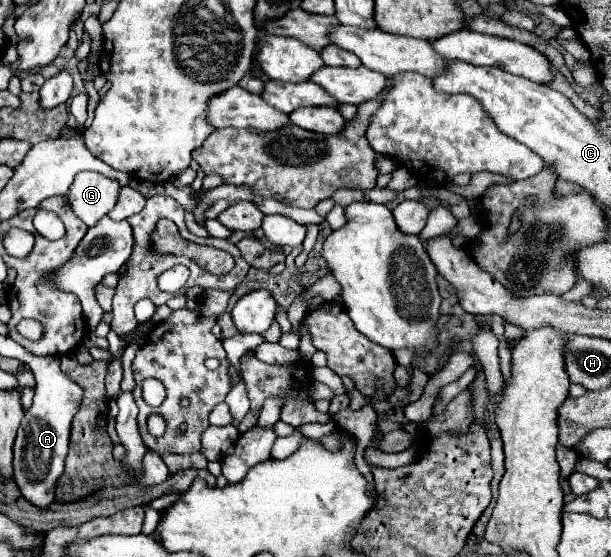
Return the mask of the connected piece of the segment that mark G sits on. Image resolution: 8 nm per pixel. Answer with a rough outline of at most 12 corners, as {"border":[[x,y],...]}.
{"border":[[82,171],[70,185],[72,211],[94,227],[118,201],[120,183]]}

